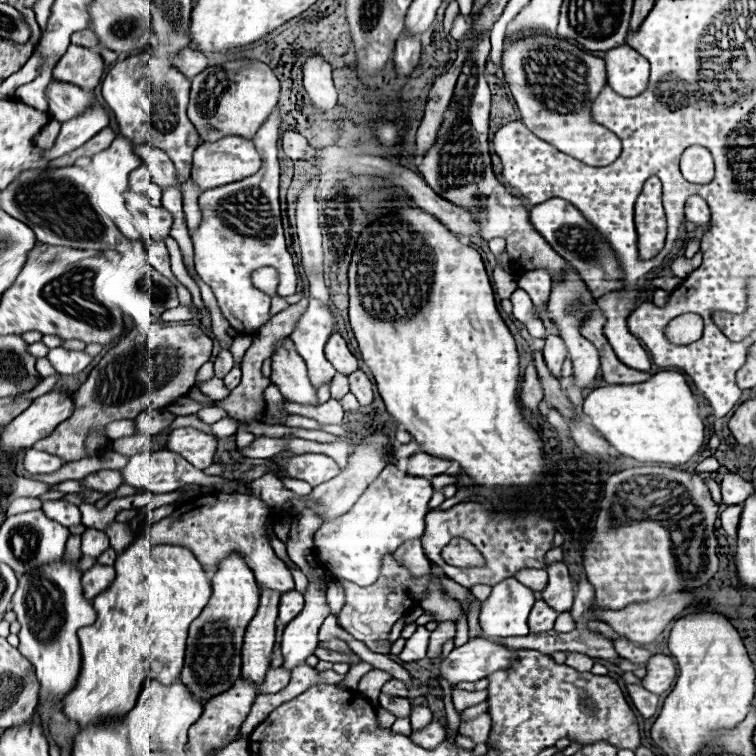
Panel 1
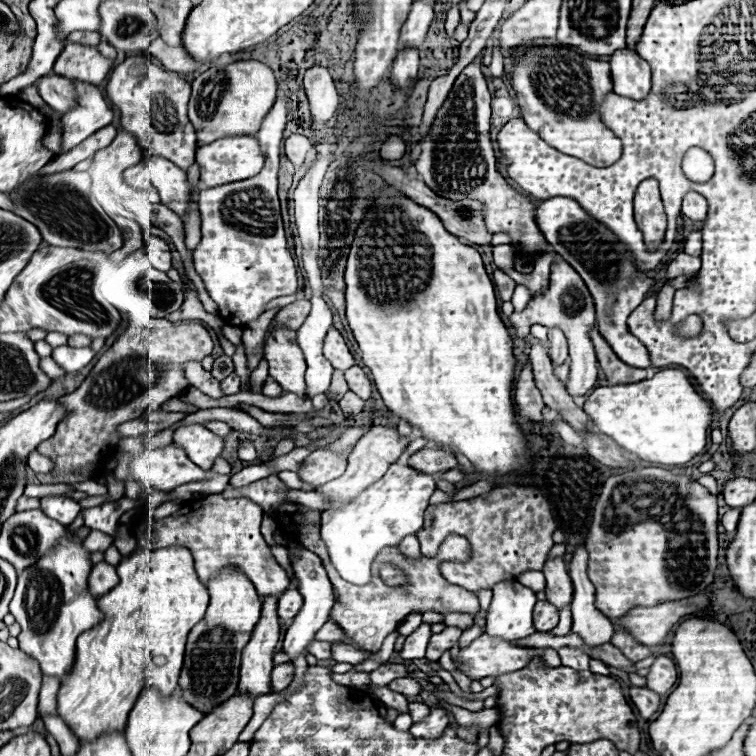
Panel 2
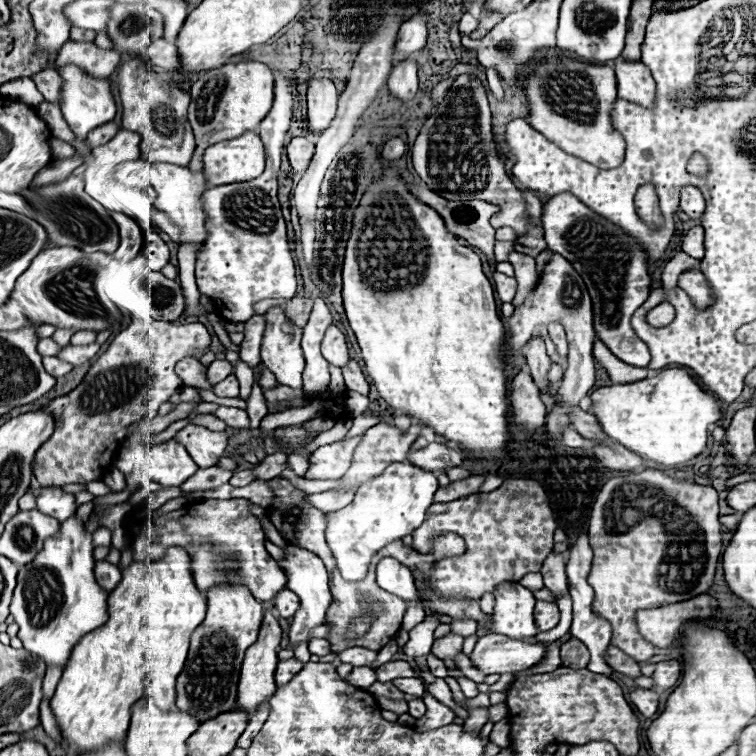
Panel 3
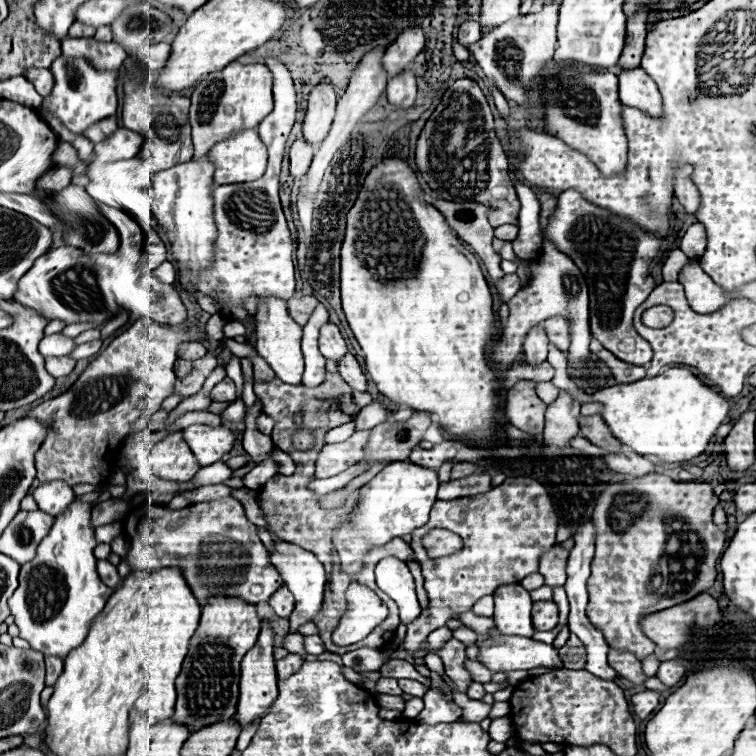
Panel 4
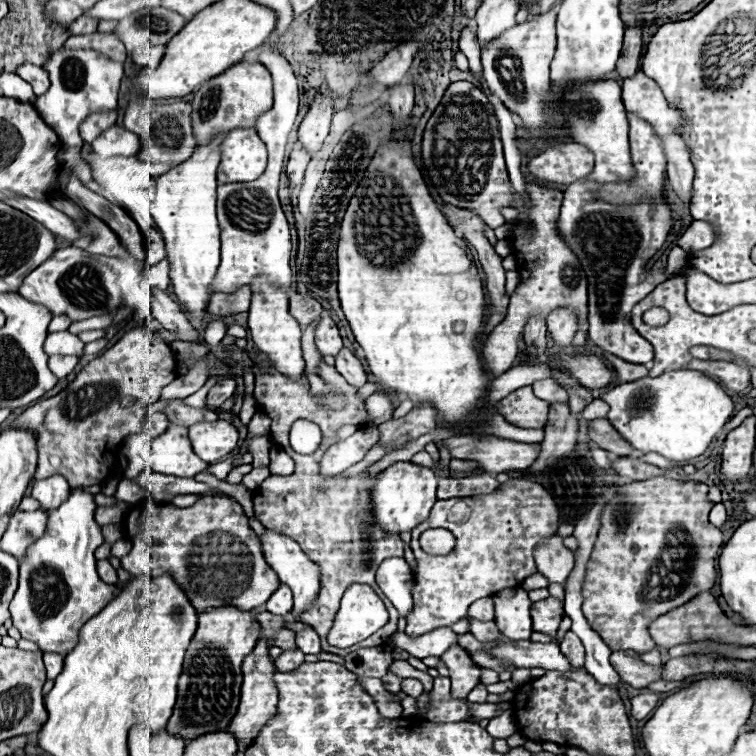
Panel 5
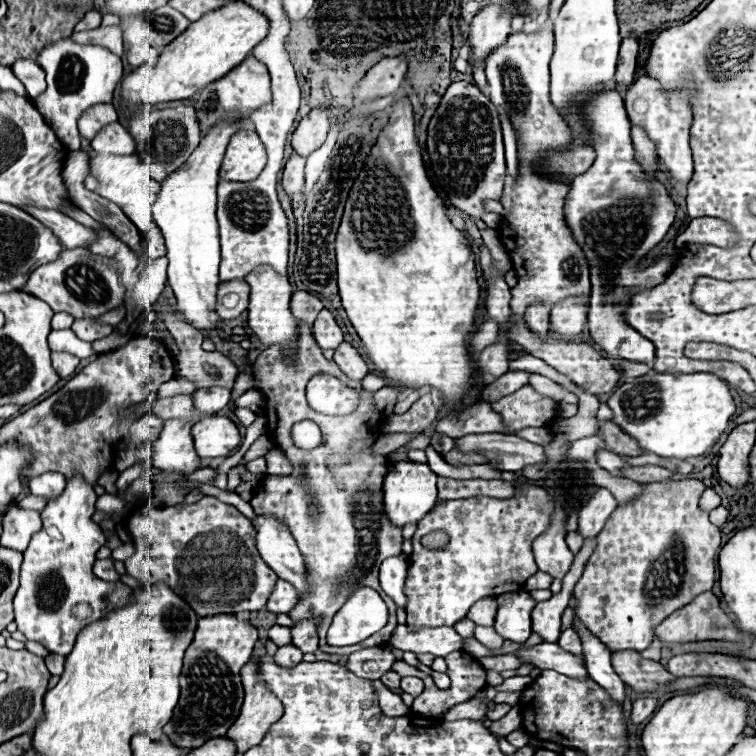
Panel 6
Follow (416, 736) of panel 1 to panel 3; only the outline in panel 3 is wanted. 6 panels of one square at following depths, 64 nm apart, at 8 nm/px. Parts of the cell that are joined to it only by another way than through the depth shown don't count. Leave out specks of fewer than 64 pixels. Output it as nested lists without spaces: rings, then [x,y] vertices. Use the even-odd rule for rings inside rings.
[[[426,694],[424,702],[426,702],[426,714],[416,720],[416,728],[420,732],[432,730],[432,728],[440,728],[440,726],[452,724],[456,720],[456,714],[448,706],[444,706],[442,702],[438,702],[432,694]]]

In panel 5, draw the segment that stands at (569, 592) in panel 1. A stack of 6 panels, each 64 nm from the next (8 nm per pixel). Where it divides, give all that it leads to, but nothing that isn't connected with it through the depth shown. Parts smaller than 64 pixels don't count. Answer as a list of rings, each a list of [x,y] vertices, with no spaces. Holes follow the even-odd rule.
[[[558,534],[550,536],[548,540],[542,540],[536,546],[534,558],[538,572],[544,574],[550,582],[564,584],[574,568],[574,552],[562,544],[562,538]]]

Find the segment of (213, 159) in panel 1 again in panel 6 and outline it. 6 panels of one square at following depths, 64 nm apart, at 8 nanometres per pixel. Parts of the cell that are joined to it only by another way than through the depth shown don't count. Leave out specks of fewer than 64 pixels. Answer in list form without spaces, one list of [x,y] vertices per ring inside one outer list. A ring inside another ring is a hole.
[[[254,130],[236,132],[228,144],[220,180],[230,182],[250,182],[260,176],[266,166],[266,150],[262,140],[256,136]]]

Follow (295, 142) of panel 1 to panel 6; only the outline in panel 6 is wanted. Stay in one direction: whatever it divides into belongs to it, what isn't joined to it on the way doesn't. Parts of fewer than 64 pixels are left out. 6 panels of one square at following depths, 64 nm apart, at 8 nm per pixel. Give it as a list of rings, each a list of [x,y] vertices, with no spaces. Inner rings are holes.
[[[292,154],[282,172],[282,186],[286,194],[300,194],[304,190],[304,164],[306,160],[298,154]]]

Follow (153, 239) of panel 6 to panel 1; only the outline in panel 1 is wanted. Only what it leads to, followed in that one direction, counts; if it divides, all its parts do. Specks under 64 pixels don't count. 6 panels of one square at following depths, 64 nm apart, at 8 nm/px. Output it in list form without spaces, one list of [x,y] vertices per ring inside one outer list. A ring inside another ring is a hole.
[[[144,238],[144,244],[146,244],[146,252],[148,252],[148,262],[162,274],[166,276],[172,284],[176,284],[176,278],[170,270],[170,254],[168,254],[168,248],[164,242],[160,240],[152,240],[152,238]]]

